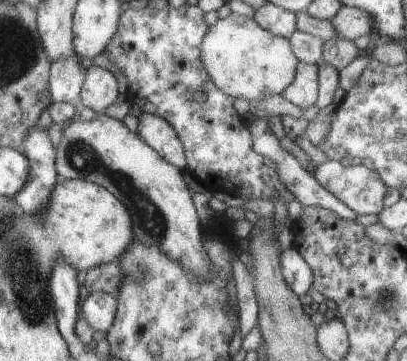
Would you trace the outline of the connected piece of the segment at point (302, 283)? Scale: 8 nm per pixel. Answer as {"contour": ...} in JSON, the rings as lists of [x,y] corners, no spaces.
{"contour":[[[294,247],[280,252],[282,273],[286,283],[297,296],[312,291],[314,273],[301,253]]]}

